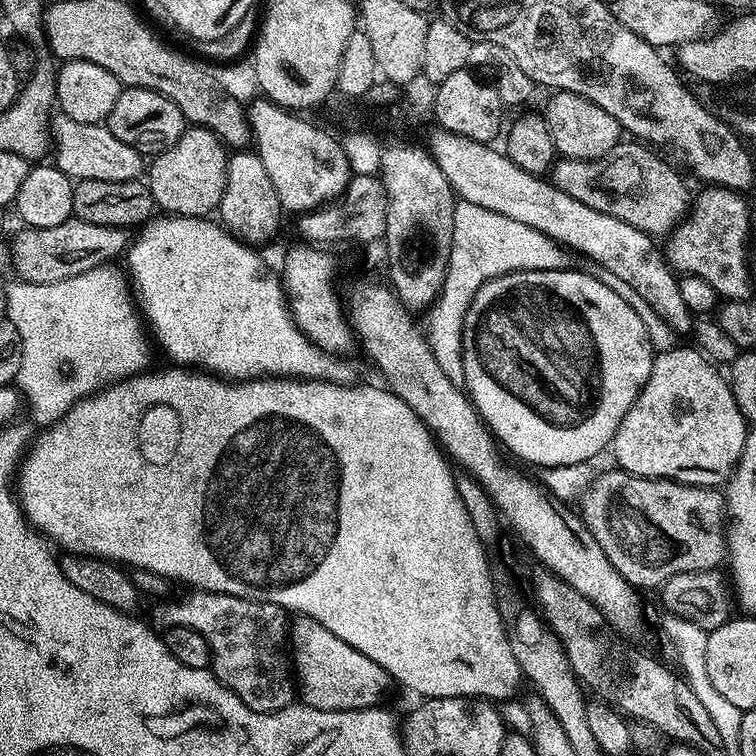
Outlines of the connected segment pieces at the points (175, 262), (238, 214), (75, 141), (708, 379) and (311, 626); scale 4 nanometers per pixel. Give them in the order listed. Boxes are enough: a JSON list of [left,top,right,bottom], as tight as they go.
[[126,214,357,384],[218,150,282,242],[50,110,141,182],[610,346,750,485],[290,615,390,712]]

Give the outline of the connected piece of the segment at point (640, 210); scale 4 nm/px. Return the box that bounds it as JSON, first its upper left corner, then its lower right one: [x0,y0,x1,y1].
[552,142,694,238]

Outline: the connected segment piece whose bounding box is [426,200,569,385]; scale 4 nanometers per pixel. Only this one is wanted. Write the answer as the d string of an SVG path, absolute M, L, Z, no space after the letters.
M460 200L457 203L454 210L453 244L449 251L444 284L426 312L428 345L438 366L442 366L442 374L446 374L450 382L458 385L465 383L464 323L472 299L480 287L488 280L511 272L559 272L569 267L567 255L569 253L560 244L546 234L525 226L523 222L514 222L514 218L506 218L506 214L494 214L494 210L486 210L486 206L475 205L474 202Z

